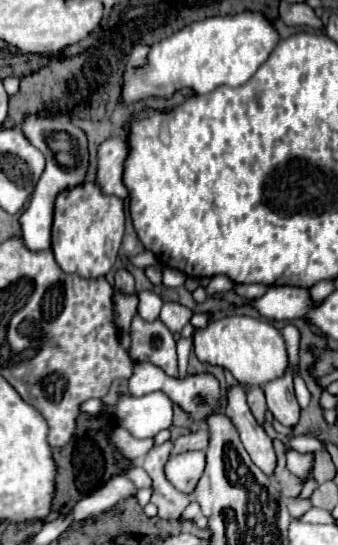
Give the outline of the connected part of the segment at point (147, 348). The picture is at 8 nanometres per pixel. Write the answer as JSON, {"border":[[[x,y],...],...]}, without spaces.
{"border":[[[140,316],[134,318],[130,328],[130,358],[134,362],[150,362],[162,368],[168,376],[178,376],[176,362],[176,342],[172,332],[160,322],[146,322]]]}

